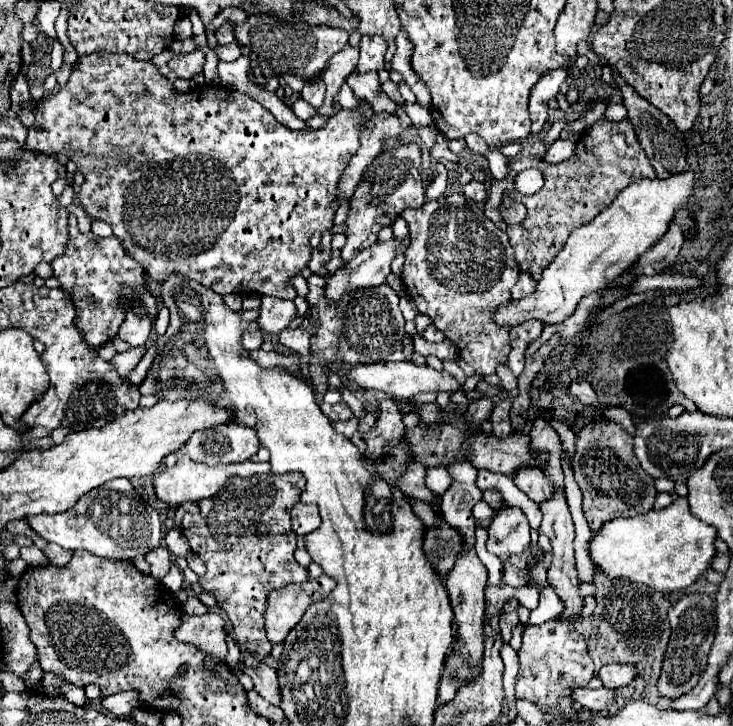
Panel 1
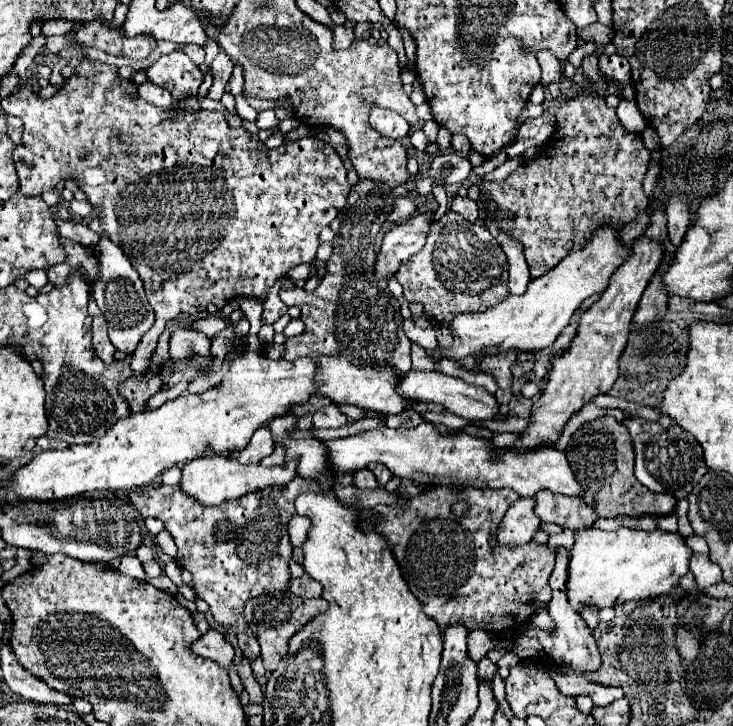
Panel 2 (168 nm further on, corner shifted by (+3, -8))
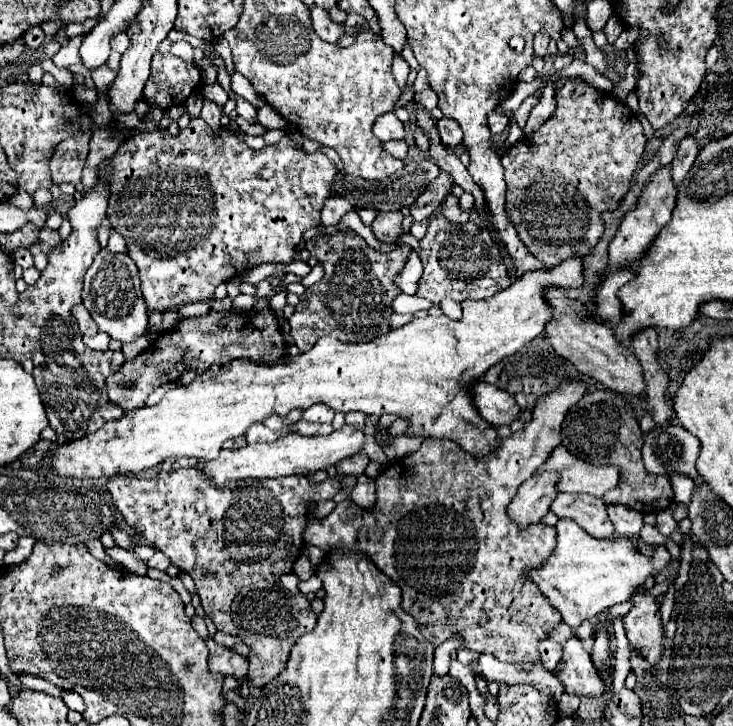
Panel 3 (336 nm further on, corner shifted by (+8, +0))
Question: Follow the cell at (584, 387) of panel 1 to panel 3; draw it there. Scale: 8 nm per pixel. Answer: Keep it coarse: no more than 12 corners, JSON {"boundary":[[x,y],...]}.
{"boundary":[[680,424],[642,432],[648,474],[698,478],[700,440]]}

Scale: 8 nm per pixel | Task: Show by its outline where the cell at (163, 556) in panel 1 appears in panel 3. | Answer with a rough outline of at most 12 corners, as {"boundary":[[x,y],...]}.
{"boundary":[[112,528],[114,542],[120,548],[134,550],[132,536],[120,528]]}

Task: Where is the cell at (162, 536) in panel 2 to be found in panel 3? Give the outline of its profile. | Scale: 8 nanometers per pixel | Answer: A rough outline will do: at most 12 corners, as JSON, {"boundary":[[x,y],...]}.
{"boundary":[[156,552],[147,562],[149,568],[166,571],[171,565],[168,557]]}

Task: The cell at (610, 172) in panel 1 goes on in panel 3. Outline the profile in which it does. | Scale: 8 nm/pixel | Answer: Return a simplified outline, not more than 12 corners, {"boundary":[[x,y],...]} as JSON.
{"boundary":[[568,80],[504,156],[506,214],[544,266],[586,256],[646,138]]}

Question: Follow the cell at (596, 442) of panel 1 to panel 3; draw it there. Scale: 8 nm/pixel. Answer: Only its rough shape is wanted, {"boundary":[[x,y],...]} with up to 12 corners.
{"boundary":[[588,392],[562,424],[562,446],[616,466],[602,496],[642,514],[672,506],[668,476],[650,476],[640,426],[616,392]]}

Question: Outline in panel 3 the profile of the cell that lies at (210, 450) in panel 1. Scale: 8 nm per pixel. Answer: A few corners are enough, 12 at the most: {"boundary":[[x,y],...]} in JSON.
{"boundary":[[262,422],[248,428],[248,444],[274,442],[294,428],[274,432]]}

